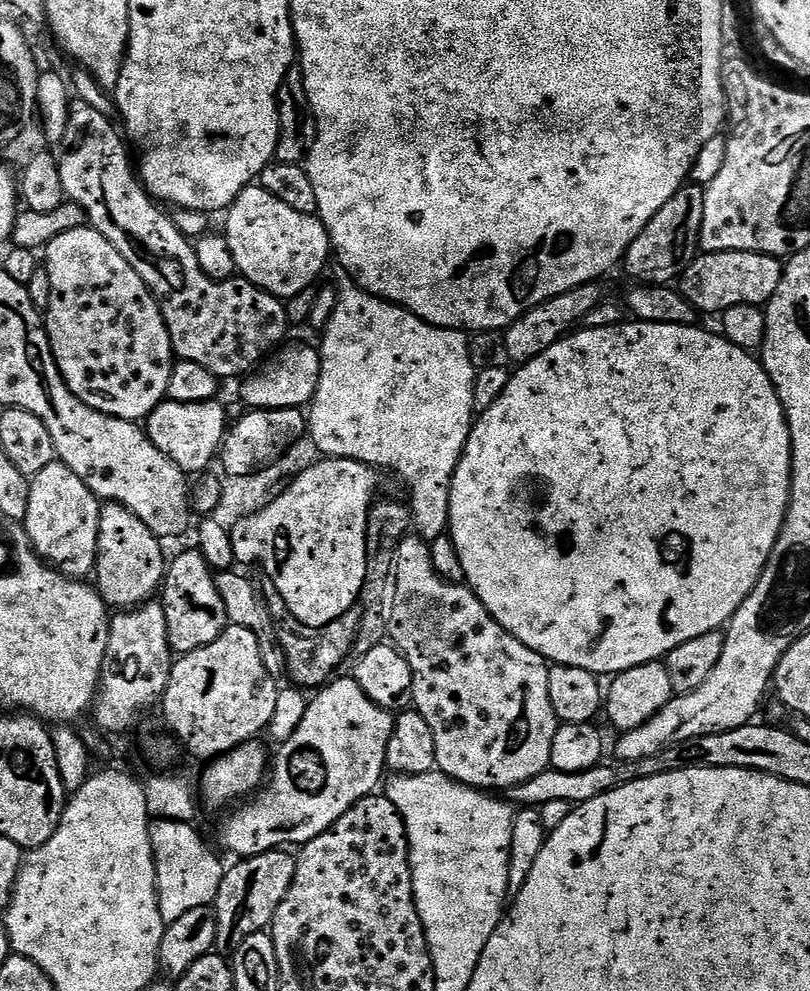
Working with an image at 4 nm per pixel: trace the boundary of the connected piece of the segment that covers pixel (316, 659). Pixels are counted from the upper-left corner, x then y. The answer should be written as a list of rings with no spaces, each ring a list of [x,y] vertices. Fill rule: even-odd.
[[[268,579],[266,582],[262,599],[268,605],[272,620],[276,623],[276,636],[280,639],[284,651],[287,675],[289,677],[292,675],[291,683],[304,690],[309,690],[308,688],[316,690],[329,683],[339,673],[336,671],[339,670],[340,663],[347,656],[349,658],[353,655],[355,638],[359,632],[361,609],[359,607],[350,609],[346,614],[342,614],[342,618],[330,622],[325,628],[311,628],[298,622],[298,618],[290,614],[290,606],[286,606],[286,601],[282,598],[282,594],[278,594],[272,580]]]

